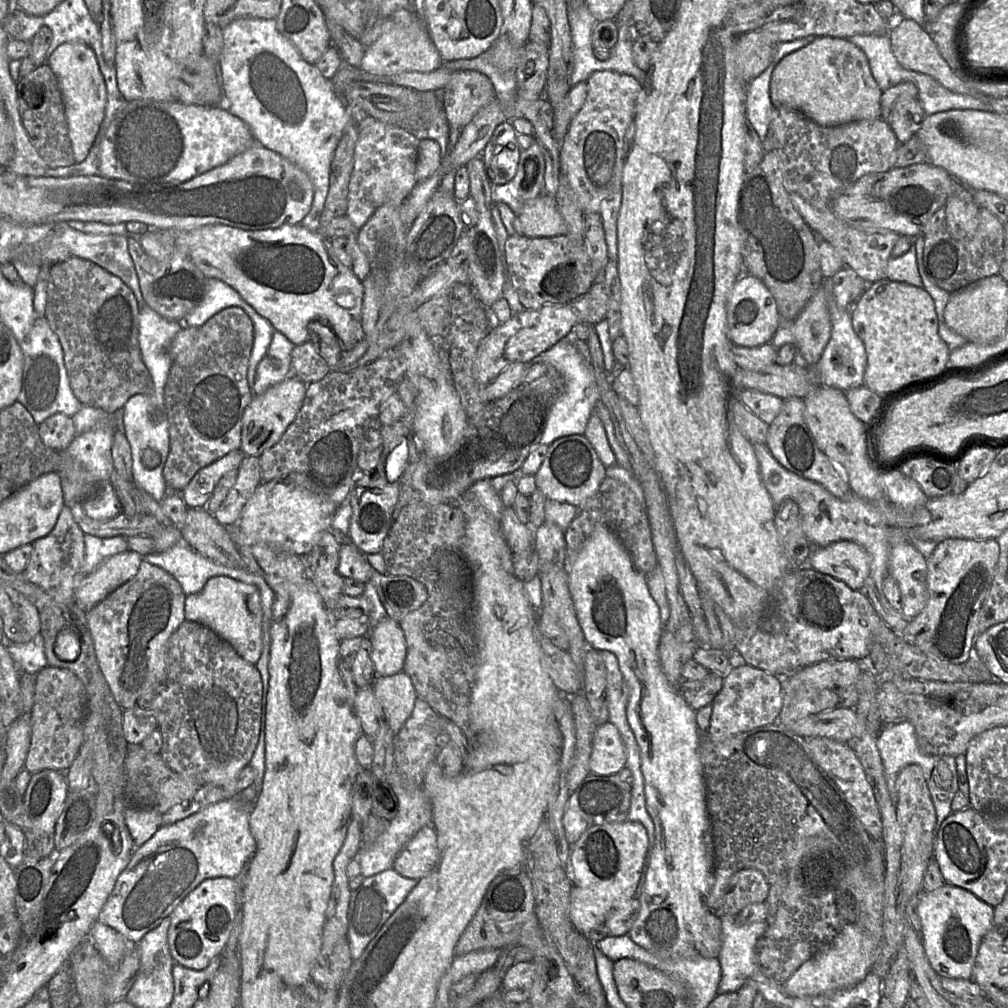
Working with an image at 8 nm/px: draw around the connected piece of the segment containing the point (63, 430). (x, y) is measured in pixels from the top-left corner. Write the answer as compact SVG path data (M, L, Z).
M56 413L39 425L39 434L43 443L57 452L64 451L76 437L71 417Z

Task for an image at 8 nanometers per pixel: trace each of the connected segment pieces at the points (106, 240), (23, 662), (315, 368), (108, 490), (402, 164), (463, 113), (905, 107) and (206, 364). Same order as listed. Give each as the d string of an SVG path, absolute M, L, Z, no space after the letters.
M61 221L61 224L58 224L58 228L59 229L54 229L56 232L53 238L53 242L55 243L55 245L63 245L67 248L71 256L76 256L82 259L92 261L107 270L108 272L112 273L113 275L119 277L133 291L139 304L140 312L140 309L143 308L146 303L140 289L136 268L128 251L129 235L97 235L84 233L70 228L68 224L64 221Z
M38 633L26 643L8 642L7 639L5 640L5 648L18 670L22 673L36 674L47 667L44 639L41 633Z
M310 340L294 346L291 352L291 371L294 377L309 384L324 378L330 370Z
M111 482L100 483L97 491L82 503L82 508L92 519L110 520L122 513L122 505Z
M366 116L357 124L355 160L345 215L358 231L379 207L385 204L402 205L416 186L418 141L409 131L373 117Z
M455 72L442 90L442 102L451 128L462 130L484 106L496 98L494 86L485 74Z
M919 98L899 101L889 115L887 123L899 144L907 142L921 127L926 114Z
M228 307L199 327L192 342L174 359L164 387L170 449L163 476L171 491L183 491L200 469L241 447L243 414L254 397L247 381L253 339L252 321L246 312L239 307Z

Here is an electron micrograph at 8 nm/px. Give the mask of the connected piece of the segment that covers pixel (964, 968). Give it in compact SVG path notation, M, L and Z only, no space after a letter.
M949 883L940 888L922 892L918 903L918 913L922 925L922 940L927 958L940 977L971 980L978 950L984 936L992 928L994 908L977 898L971 892Z

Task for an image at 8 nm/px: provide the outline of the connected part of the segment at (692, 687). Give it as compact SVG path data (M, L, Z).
M709 672L700 680L682 680L679 691L686 703L695 711L711 704L723 686L723 678Z

